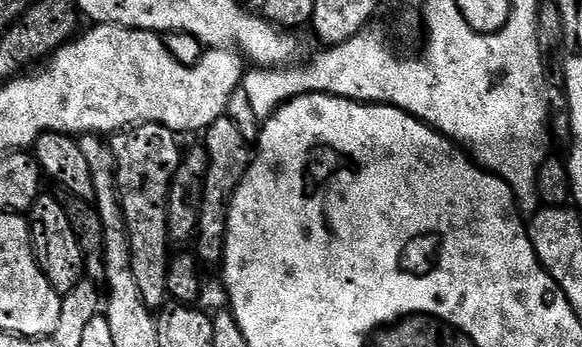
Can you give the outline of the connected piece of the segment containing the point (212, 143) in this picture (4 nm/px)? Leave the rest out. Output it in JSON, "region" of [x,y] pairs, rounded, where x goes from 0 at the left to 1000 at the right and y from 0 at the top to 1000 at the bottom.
{"region":[[[381,331],[359,369],[349,372],[347,421],[357,438],[357,487],[354,490],[354,536],[347,559],[347,605],[337,654],[333,726],[345,764],[376,764],[385,746],[385,700],[392,660],[392,599],[399,591],[399,565],[426,499],[426,476],[433,470],[435,429],[392,331]]]}

